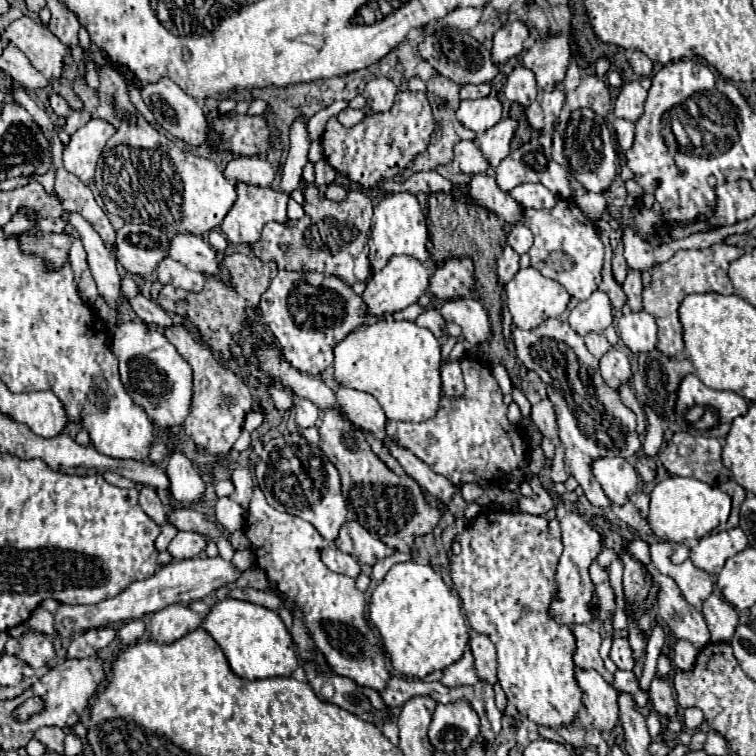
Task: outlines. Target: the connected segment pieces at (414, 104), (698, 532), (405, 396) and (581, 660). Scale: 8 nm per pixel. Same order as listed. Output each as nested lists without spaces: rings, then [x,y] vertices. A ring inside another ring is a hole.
[[[398,92],[396,102],[388,112],[378,112],[364,118],[360,124],[346,128],[334,116],[326,122],[322,134],[324,160],[336,172],[352,182],[358,182],[364,190],[376,188],[382,180],[392,180],[400,174],[420,152],[428,148],[430,134],[434,130],[434,118],[424,92]]]
[[[670,476],[654,486],[650,492],[650,514],[648,524],[650,530],[668,542],[684,542],[698,540],[708,532],[724,526],[730,516],[730,496],[716,486],[700,482],[696,478]]]
[[[378,320],[376,324],[356,328],[334,348],[334,376],[342,386],[372,394],[388,420],[424,422],[436,414],[438,402],[442,398],[440,360],[440,342],[428,328],[420,328],[418,324],[406,320]]]
[[[574,624],[574,636],[576,636],[576,646],[578,646],[574,654],[574,664],[582,670],[596,670],[598,674],[602,674],[606,682],[612,684],[614,675],[604,668],[604,662],[598,654],[600,642],[602,642],[598,628],[586,626],[586,624]]]

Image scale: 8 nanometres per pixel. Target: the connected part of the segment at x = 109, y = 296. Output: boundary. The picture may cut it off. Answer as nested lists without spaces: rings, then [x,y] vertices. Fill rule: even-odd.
[[[72,214],[70,216],[70,224],[76,228],[76,232],[80,234],[82,246],[88,254],[88,268],[92,272],[92,278],[98,286],[100,296],[108,302],[108,306],[112,310],[118,310],[120,304],[126,300],[122,296],[122,278],[118,274],[116,268],[116,258],[110,254],[110,250],[104,246],[102,238],[98,236],[98,232],[90,226],[88,220],[84,220],[80,214]]]

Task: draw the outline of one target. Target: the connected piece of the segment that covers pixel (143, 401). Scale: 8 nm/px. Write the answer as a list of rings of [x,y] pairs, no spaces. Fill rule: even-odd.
[[[140,320],[126,322],[126,324],[118,324],[110,332],[110,350],[120,362],[120,378],[122,378],[126,392],[132,396],[132,400],[138,402],[146,410],[148,418],[156,426],[168,428],[172,432],[180,432],[182,422],[188,416],[190,398],[192,398],[192,370],[190,370],[188,362],[176,352],[176,348],[166,340],[166,336],[160,334],[158,330],[150,330],[148,324],[144,324]]]

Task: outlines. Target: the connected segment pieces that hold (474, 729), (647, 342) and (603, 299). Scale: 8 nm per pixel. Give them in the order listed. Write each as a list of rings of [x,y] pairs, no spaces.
[[[454,702],[448,706],[444,706],[444,704],[436,706],[436,712],[432,716],[430,730],[428,730],[428,740],[436,750],[450,754],[458,748],[468,748],[478,738],[478,734],[480,734],[480,720],[468,702]]]
[[[626,312],[618,320],[618,336],[632,350],[632,354],[652,352],[658,346],[656,322],[646,312]]]
[[[596,290],[588,300],[580,302],[568,318],[570,326],[580,334],[588,334],[588,332],[604,332],[610,324],[612,324],[612,304],[610,298]]]

